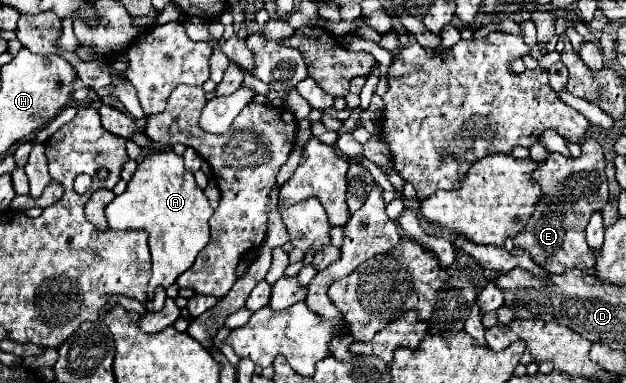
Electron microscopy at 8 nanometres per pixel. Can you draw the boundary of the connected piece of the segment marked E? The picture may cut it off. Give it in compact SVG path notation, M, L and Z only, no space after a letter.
M591 136L585 138L577 158L551 152L539 162L537 172L531 172L531 178L541 186L541 200L529 224L519 232L519 248L527 250L533 260L551 274L563 274L571 268L591 270L595 258L585 240L585 226L591 214L601 210L609 200L601 144Z

